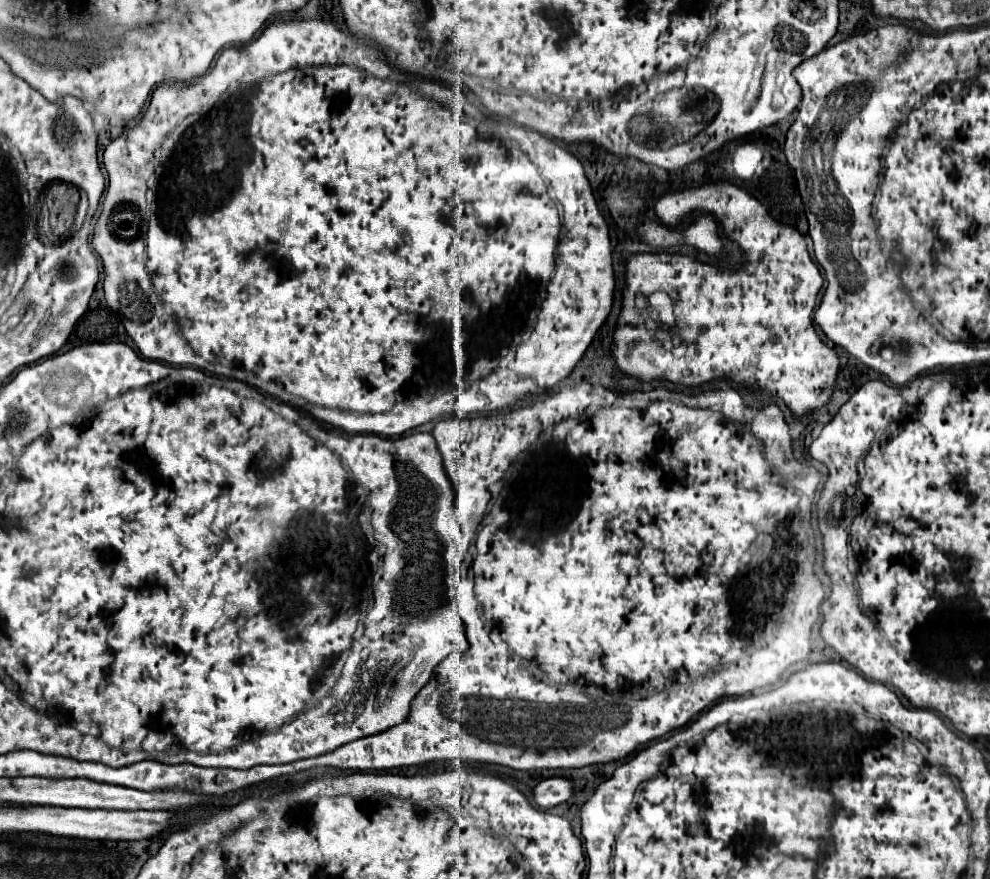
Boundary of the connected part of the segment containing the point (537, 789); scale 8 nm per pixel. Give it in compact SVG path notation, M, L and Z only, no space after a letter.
M548 778L534 786L534 804L538 808L552 808L566 802L572 796L572 784L566 778Z

